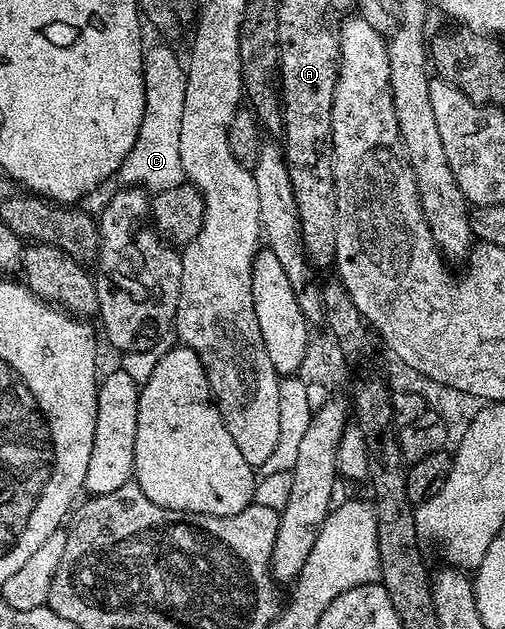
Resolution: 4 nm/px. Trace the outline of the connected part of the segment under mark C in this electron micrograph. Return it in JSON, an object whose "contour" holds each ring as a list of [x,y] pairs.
{"contour":[[[165,44],[148,45],[145,48],[145,109],[143,122],[139,126],[139,138],[135,138],[135,146],[131,146],[131,154],[123,162],[116,174],[116,179],[125,186],[136,186],[150,194],[163,190],[171,190],[171,186],[186,183],[183,162],[179,162],[179,122],[183,118],[183,94],[185,93],[186,65]]]}

